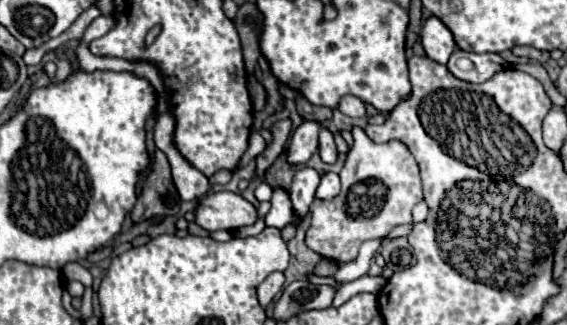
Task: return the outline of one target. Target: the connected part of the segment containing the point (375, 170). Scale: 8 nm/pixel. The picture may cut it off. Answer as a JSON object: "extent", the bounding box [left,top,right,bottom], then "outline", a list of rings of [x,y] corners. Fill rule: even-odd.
{"extent":[306,127,422,263],"outline":[[[352,127],[350,129],[352,137],[354,137],[354,145],[348,151],[344,169],[340,171],[340,179],[342,179],[342,191],[338,197],[330,199],[330,201],[320,201],[314,199],[314,203],[310,205],[310,229],[306,233],[306,245],[310,249],[314,249],[316,253],[320,253],[322,257],[340,261],[340,263],[348,263],[354,261],[358,257],[358,249],[364,241],[368,239],[382,239],[386,237],[394,227],[410,223],[412,221],[412,207],[422,199],[422,183],[420,183],[420,171],[418,171],[418,163],[412,157],[412,153],[404,147],[404,143],[400,141],[388,141],[388,143],[374,143],[364,129],[360,127]]]}

